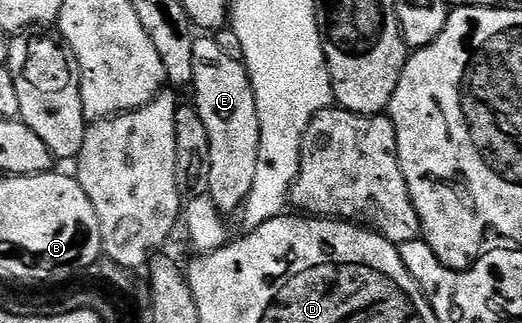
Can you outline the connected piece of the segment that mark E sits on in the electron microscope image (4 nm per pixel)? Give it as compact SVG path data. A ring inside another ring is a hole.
M197 37L193 40L195 73L191 92L197 100L195 106L211 145L211 181L208 196L214 207L222 213L240 212L245 198L251 193L255 181L255 165L259 153L259 121L255 109L253 86L244 63L231 61L219 49L216 38Z

